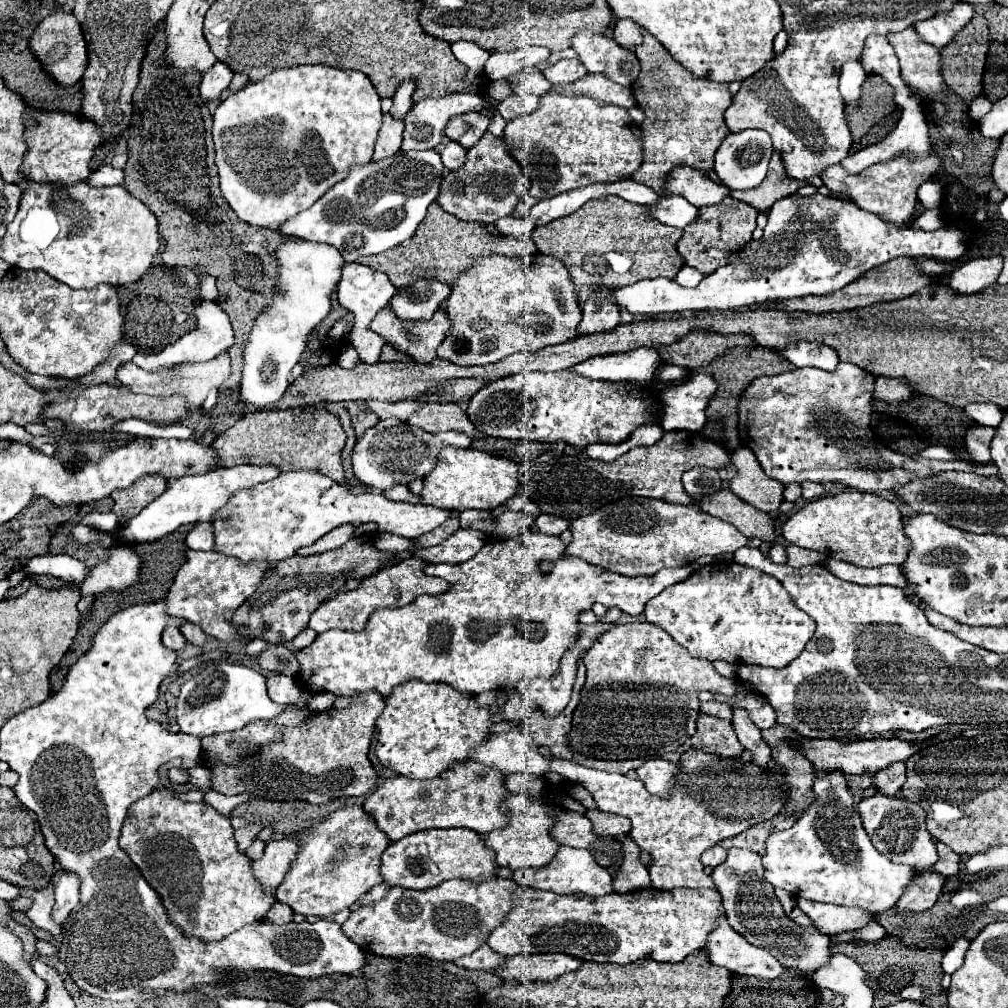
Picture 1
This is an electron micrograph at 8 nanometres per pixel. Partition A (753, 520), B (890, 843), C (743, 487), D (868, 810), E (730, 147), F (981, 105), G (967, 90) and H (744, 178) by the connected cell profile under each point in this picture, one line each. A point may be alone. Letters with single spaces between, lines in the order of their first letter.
A
B D
C
E H
F
G

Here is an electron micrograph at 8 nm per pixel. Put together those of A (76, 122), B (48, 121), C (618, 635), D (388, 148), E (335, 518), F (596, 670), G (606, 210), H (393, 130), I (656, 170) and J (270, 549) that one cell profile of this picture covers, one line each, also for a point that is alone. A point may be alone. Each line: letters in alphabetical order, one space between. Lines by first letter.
A B
C F
D H
E J
G
I

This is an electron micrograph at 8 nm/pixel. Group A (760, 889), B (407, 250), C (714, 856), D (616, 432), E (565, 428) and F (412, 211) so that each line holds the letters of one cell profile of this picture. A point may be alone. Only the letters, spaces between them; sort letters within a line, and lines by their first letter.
A
B
C
D E
F

